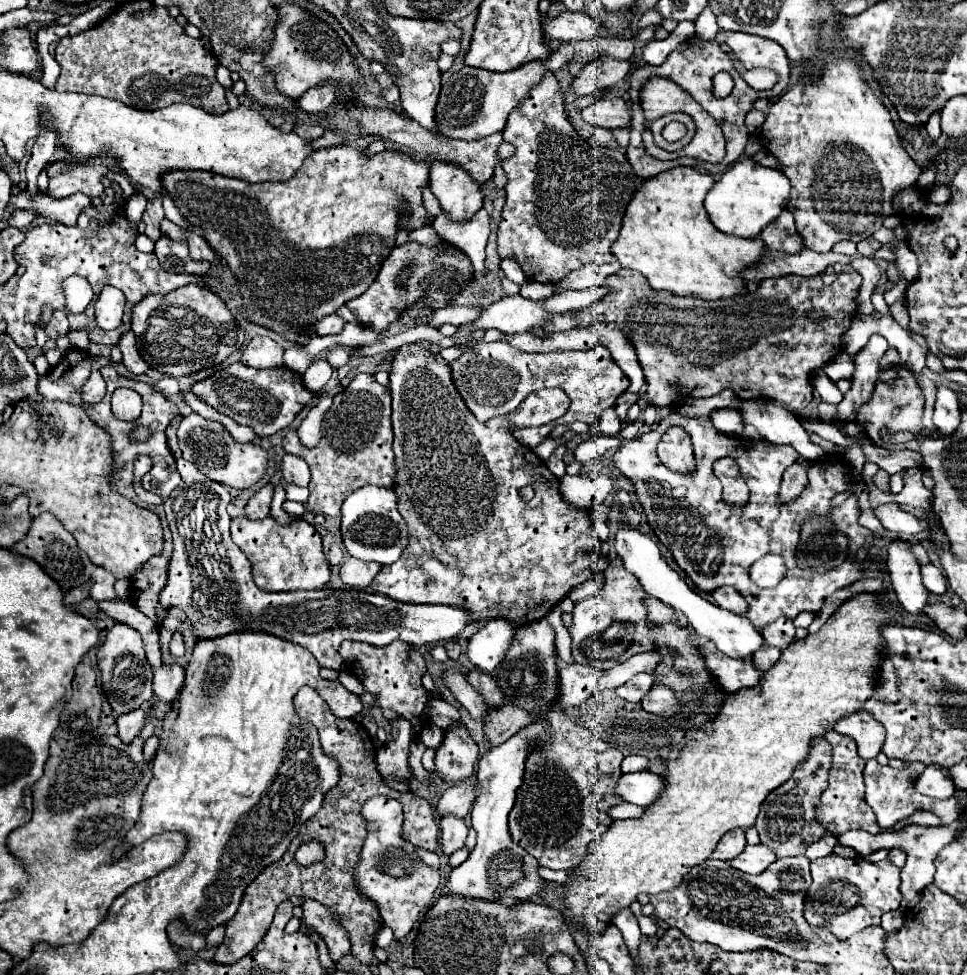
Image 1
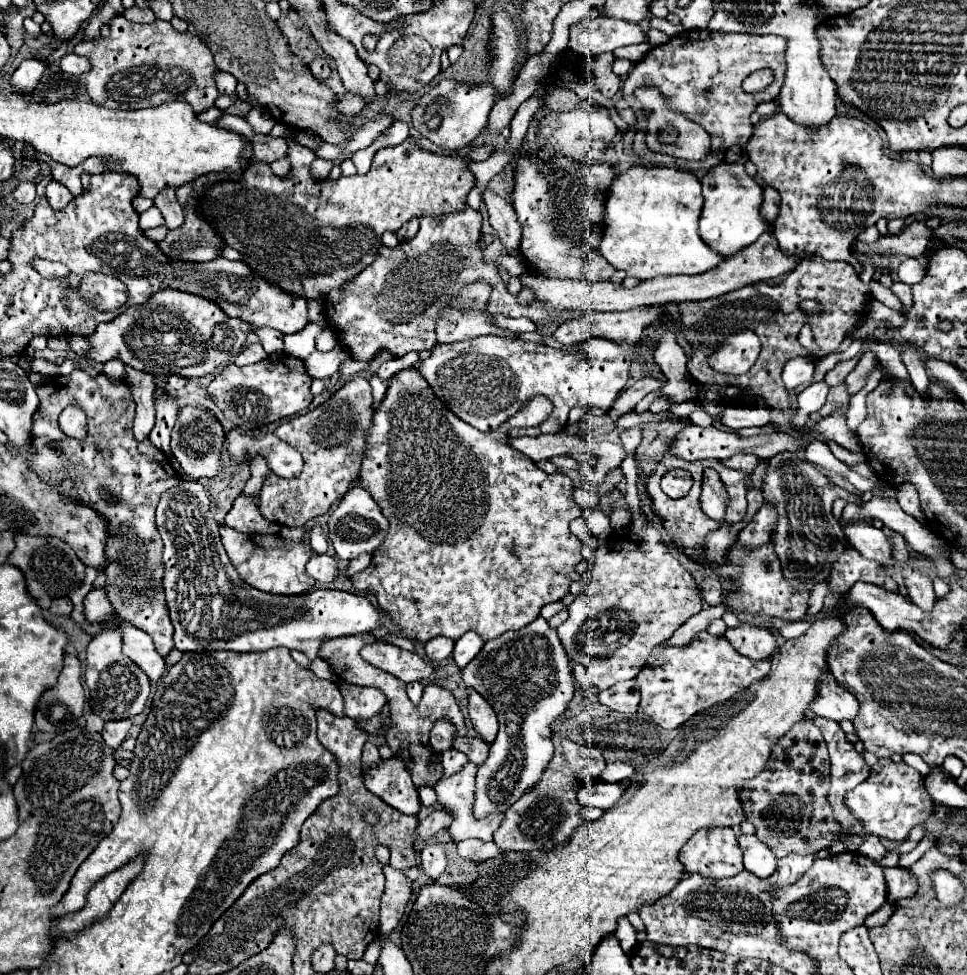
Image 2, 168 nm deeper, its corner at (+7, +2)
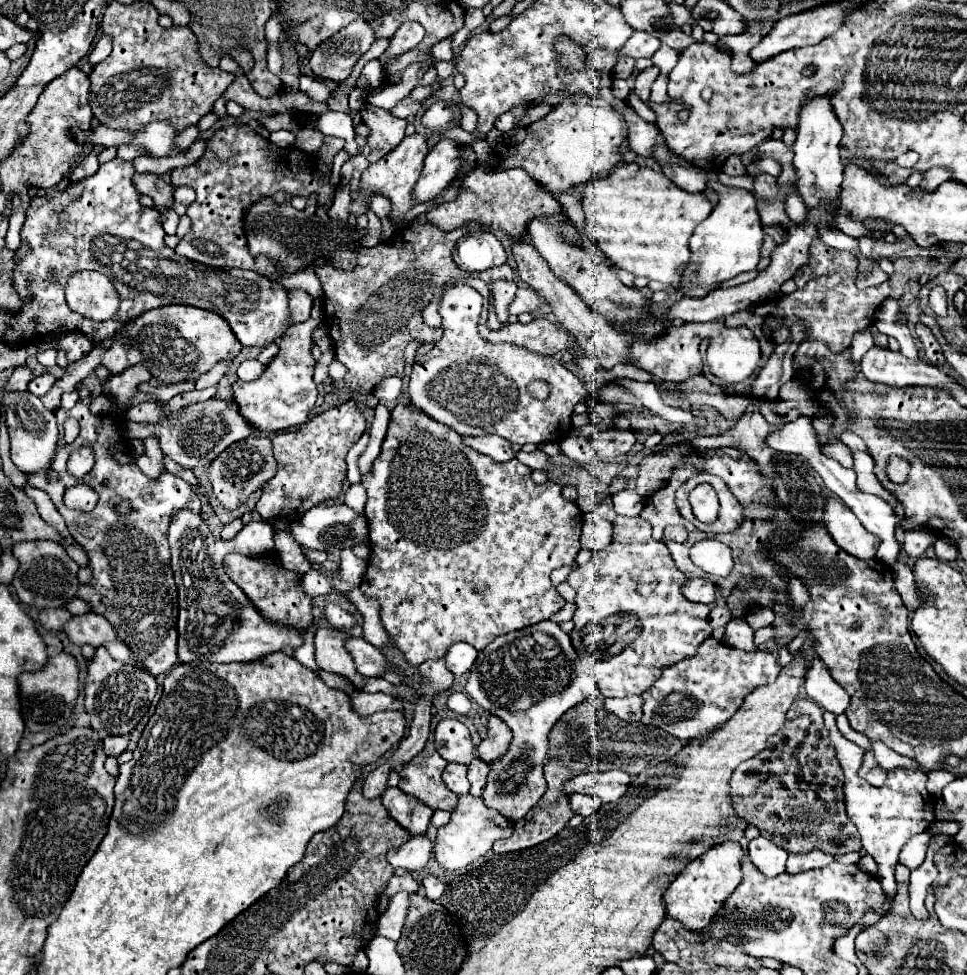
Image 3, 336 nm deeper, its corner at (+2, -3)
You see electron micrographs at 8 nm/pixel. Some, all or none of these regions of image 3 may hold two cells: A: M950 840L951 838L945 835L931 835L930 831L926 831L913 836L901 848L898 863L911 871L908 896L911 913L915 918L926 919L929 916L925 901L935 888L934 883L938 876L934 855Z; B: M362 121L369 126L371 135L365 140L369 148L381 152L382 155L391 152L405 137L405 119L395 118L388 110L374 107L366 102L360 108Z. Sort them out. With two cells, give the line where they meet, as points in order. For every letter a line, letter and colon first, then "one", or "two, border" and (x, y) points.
A: two, border (932, 835), (924, 860), (911, 871)
B: one

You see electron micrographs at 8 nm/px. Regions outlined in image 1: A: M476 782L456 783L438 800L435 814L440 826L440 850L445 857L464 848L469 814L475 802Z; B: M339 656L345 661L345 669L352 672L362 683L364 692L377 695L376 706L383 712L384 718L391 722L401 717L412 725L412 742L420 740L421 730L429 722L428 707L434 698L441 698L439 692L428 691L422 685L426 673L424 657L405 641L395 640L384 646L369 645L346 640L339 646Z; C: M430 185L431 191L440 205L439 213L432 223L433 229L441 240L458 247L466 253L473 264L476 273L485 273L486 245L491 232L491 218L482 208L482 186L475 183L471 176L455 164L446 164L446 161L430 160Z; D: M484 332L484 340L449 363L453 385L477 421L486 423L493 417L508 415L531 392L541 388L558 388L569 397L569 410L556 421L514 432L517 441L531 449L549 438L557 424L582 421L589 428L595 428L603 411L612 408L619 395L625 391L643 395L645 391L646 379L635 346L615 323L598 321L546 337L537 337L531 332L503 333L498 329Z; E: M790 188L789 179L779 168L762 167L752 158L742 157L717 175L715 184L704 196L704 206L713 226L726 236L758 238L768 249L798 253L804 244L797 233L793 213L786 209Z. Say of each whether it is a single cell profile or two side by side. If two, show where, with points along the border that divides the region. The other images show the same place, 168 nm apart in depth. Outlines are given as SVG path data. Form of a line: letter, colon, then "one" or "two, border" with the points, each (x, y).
A: two, border (439, 819), (447, 815), (454, 815), (459, 819), (466, 820)
B: one
C: two, border (482, 208), (479, 208), (467, 220), (462, 222), (452, 221), (442, 213)
D: two, border (484, 340), (504, 340), (524, 352), (586, 349), (602, 344), (628, 379), (628, 390)
E: two, border (785, 209), (770, 223), (758, 237)

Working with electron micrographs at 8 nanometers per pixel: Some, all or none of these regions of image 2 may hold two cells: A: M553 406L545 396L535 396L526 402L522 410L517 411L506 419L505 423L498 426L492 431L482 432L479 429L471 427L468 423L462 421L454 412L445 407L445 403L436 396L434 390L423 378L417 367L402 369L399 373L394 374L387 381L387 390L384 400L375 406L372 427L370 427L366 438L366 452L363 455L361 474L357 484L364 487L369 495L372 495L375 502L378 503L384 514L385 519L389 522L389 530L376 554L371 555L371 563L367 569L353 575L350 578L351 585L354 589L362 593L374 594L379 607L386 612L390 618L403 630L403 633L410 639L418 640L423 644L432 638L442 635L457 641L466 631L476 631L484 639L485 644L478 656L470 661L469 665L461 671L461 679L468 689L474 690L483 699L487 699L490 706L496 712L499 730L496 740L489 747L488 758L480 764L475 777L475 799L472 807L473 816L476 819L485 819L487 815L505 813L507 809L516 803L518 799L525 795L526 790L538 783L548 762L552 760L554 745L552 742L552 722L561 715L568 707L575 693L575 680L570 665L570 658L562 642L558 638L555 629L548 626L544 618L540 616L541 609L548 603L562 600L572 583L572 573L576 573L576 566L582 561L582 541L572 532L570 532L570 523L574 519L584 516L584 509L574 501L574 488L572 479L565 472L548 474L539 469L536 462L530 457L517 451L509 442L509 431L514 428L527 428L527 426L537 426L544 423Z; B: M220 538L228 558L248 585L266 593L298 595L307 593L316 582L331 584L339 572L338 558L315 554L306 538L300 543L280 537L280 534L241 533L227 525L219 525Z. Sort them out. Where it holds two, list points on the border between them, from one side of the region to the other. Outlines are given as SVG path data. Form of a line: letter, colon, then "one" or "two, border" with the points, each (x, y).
A: two, border (539, 616), (536, 616), (516, 630), (505, 630), (498, 636), (485, 642)
B: two, border (314, 553), (308, 559), (304, 568), (316, 581)

